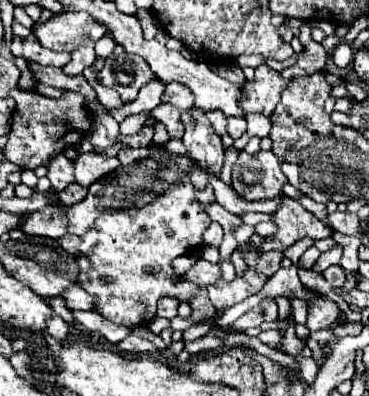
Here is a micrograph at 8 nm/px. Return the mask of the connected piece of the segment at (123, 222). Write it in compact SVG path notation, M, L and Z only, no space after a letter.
M190 182L178 184L180 188L172 188L168 192L164 192L162 196L158 196L152 204L148 204L146 208L132 208L132 210L122 210L122 212L104 212L94 226L84 234L84 236L62 236L58 240L58 244L70 252L70 254L86 254L92 260L92 270L88 274L80 274L78 284L92 294L92 302L94 302L94 310L98 314L102 314L104 318L108 318L114 324L124 324L124 326L140 326L144 322L150 322L156 316L156 302L164 296L174 296L180 302L188 302L194 294L198 294L202 288L196 286L194 282L186 282L186 280L178 280L178 276L174 274L172 268L172 260L188 254L188 252L196 252L202 246L202 234L206 232L206 228L210 226L210 216L206 214L202 202L196 198L196 190L190 188Z

